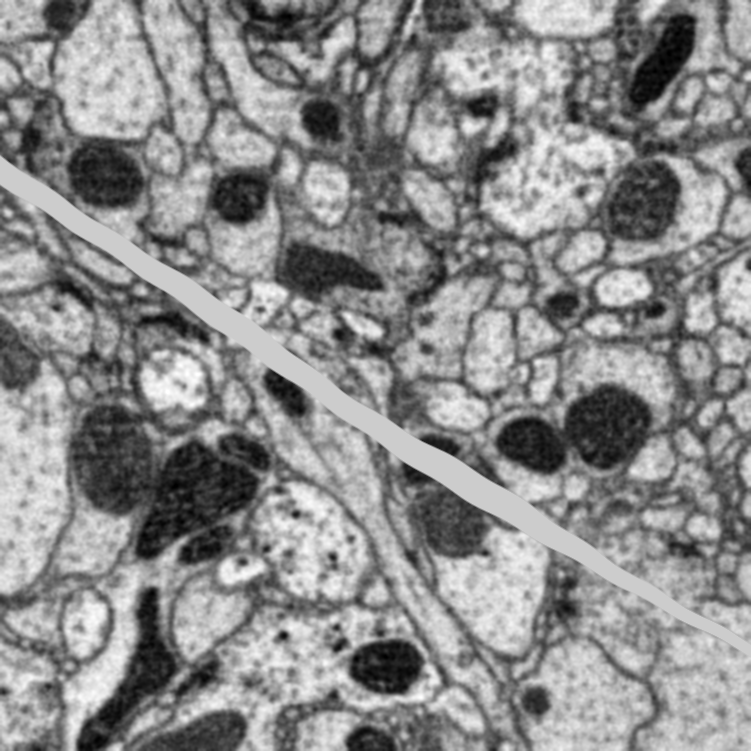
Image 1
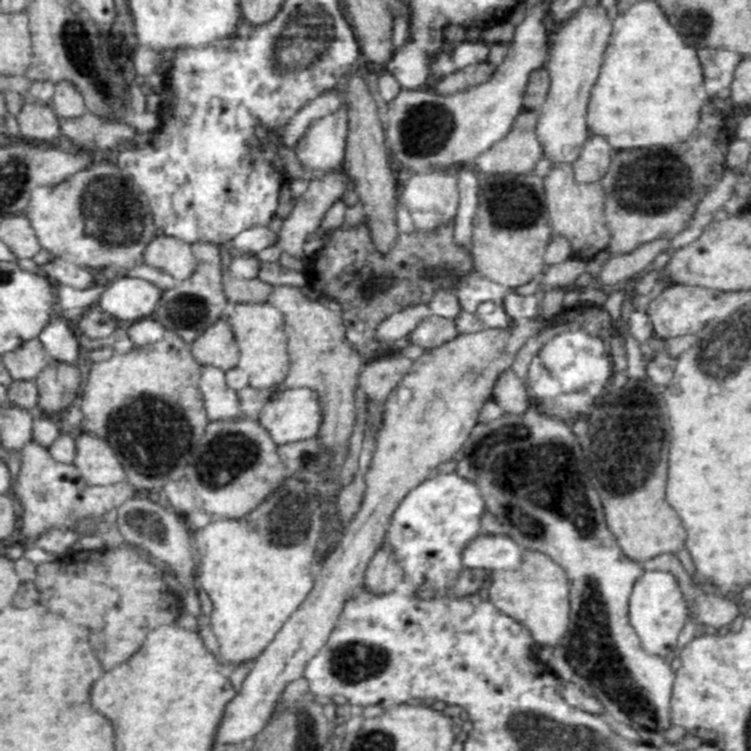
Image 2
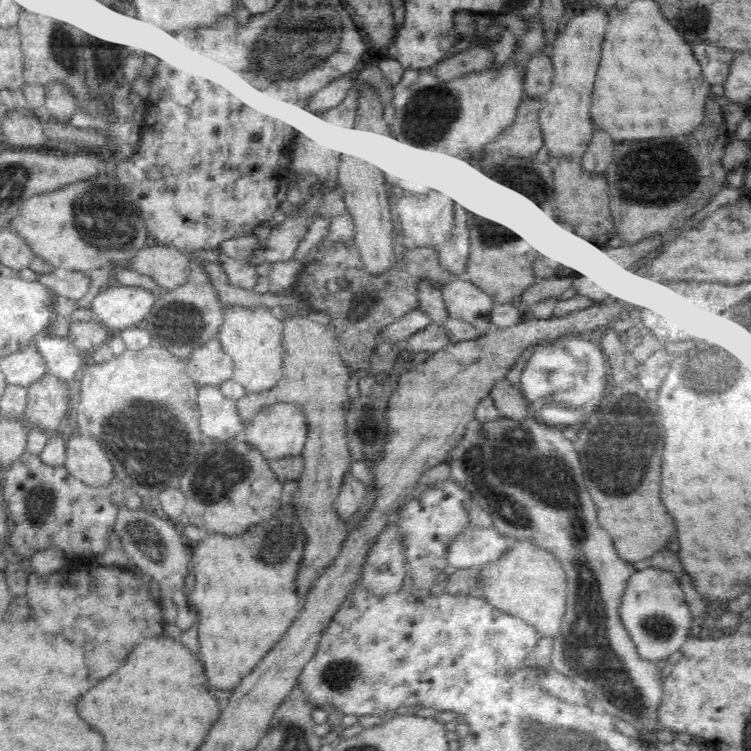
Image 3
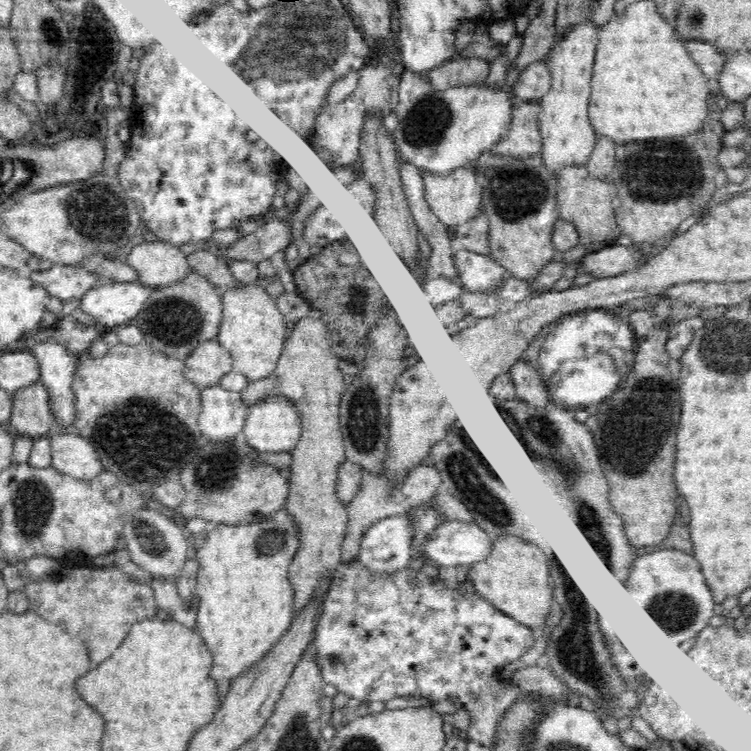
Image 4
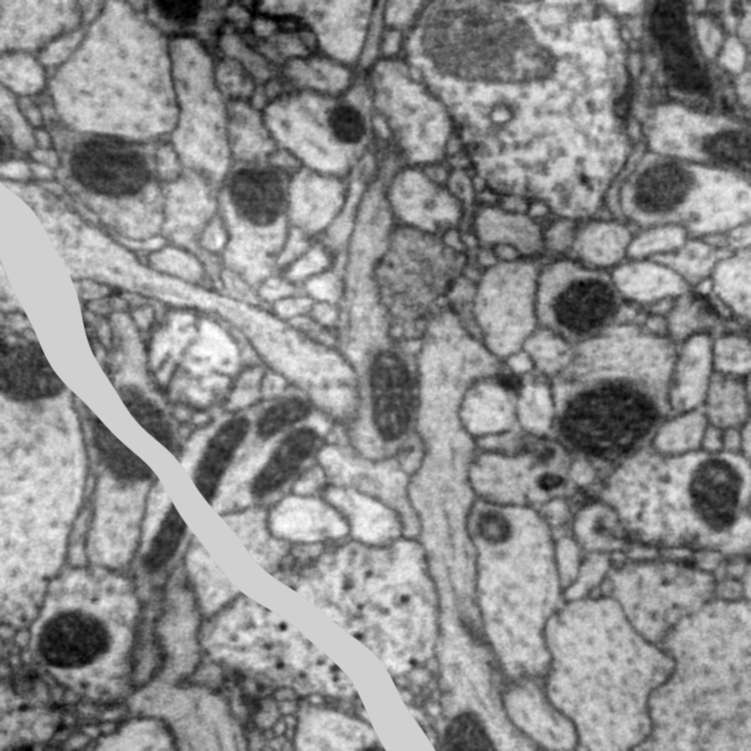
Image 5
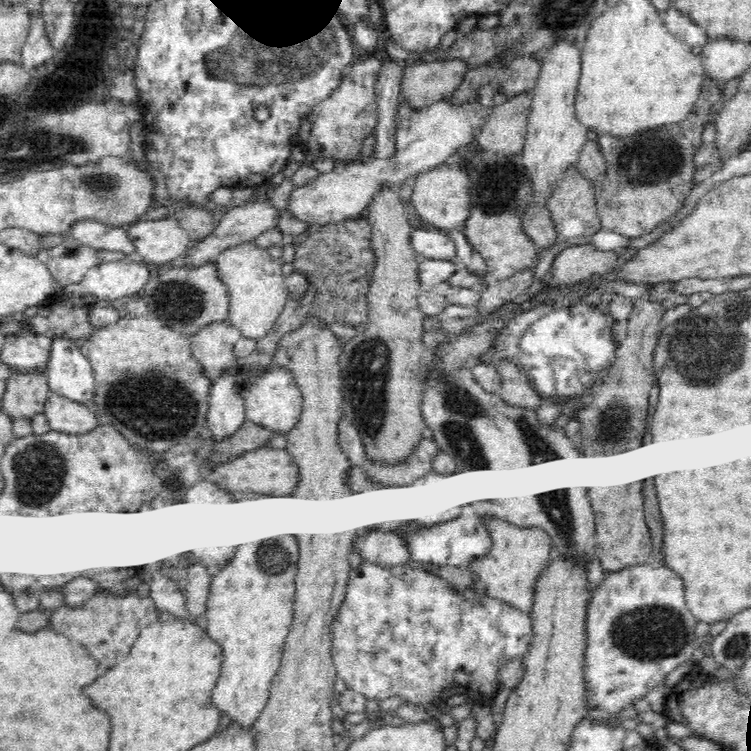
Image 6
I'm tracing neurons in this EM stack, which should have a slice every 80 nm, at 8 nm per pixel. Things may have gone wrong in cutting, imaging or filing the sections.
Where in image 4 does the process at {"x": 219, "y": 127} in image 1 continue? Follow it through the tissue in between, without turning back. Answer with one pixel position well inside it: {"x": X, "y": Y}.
{"x": 523, "y": 140}

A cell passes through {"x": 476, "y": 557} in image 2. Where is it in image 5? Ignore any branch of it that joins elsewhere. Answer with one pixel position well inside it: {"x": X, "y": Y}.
{"x": 303, "y": 520}

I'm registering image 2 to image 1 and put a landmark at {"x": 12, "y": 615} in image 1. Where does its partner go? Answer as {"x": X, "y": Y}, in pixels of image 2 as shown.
{"x": 729, "y": 601}

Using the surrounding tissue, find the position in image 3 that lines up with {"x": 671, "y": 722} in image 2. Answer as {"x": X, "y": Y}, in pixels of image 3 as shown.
{"x": 670, "y": 724}

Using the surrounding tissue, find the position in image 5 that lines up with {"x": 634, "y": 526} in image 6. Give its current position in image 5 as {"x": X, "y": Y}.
{"x": 108, "y": 520}

